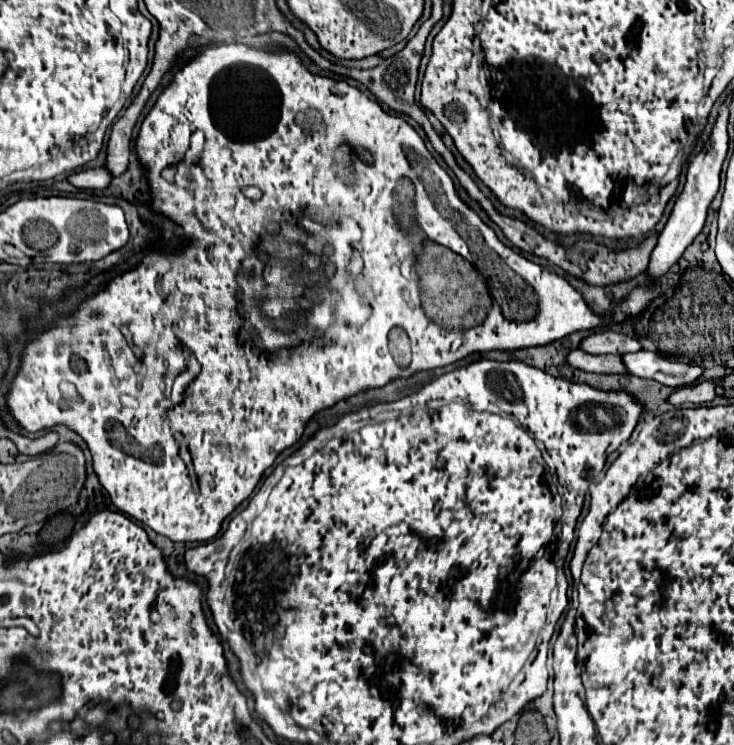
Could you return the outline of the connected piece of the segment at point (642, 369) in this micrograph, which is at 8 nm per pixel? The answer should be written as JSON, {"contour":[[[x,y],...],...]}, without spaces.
{"contour":[[[642,349],[640,353],[626,353],[624,363],[628,371],[642,379],[654,379],[668,387],[684,387],[694,383],[702,375],[702,367],[696,363],[682,363],[666,359],[660,353]]]}

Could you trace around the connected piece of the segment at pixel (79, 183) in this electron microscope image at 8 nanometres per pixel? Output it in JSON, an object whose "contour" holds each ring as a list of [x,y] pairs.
{"contour":[[[104,167],[100,169],[86,169],[68,175],[68,183],[72,183],[78,189],[106,189],[110,183],[112,175],[106,173]]]}

